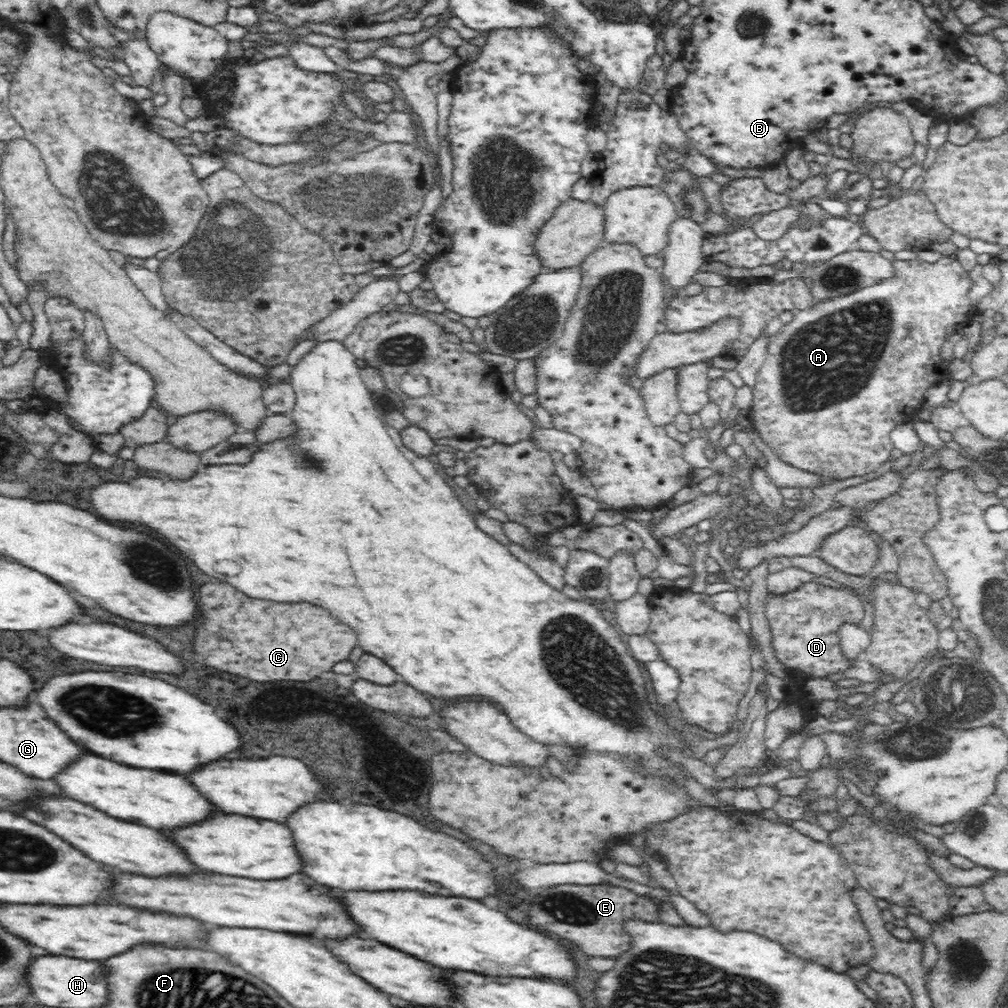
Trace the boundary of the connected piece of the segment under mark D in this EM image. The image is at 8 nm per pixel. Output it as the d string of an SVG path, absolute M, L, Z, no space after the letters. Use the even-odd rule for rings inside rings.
M805 582L792 592L770 596L766 600L765 616L769 621L775 655L795 678L798 677L793 685L804 676L833 677L854 666L854 662L848 662L842 656L837 637L840 625L844 622L860 624L865 616L863 599L852 589Z

